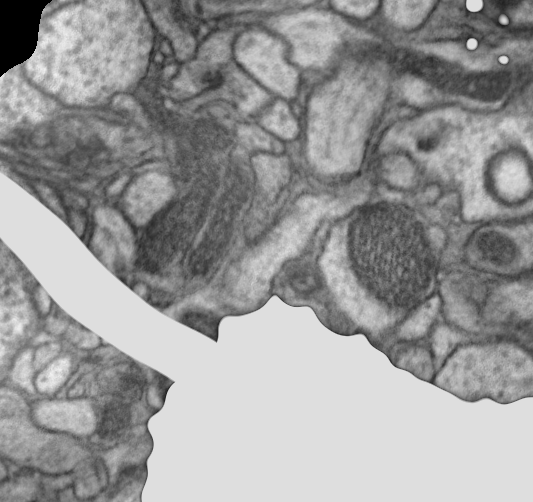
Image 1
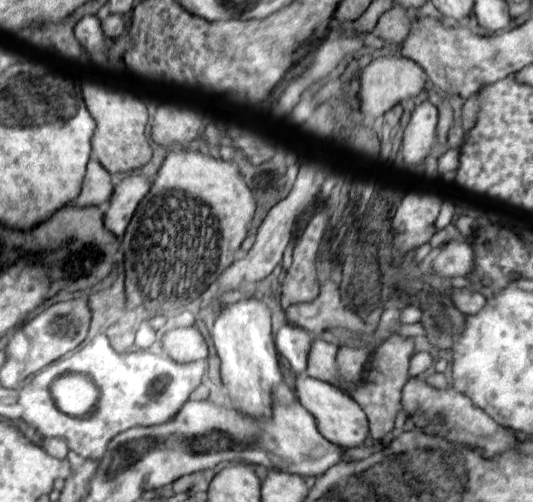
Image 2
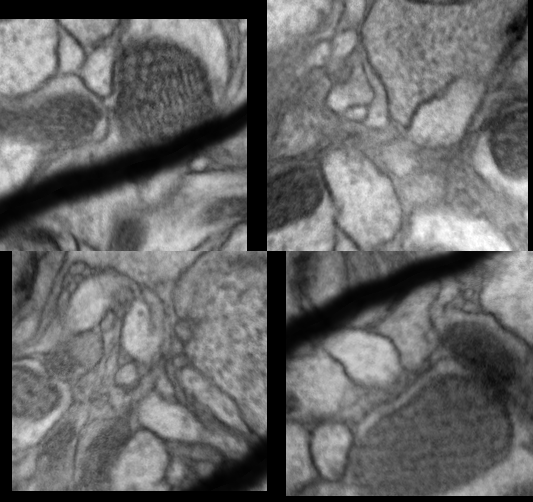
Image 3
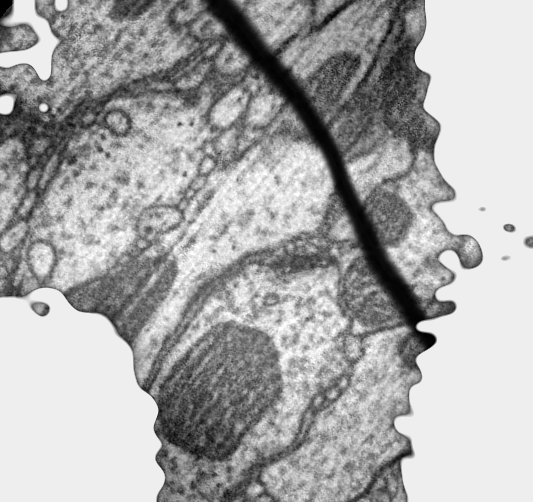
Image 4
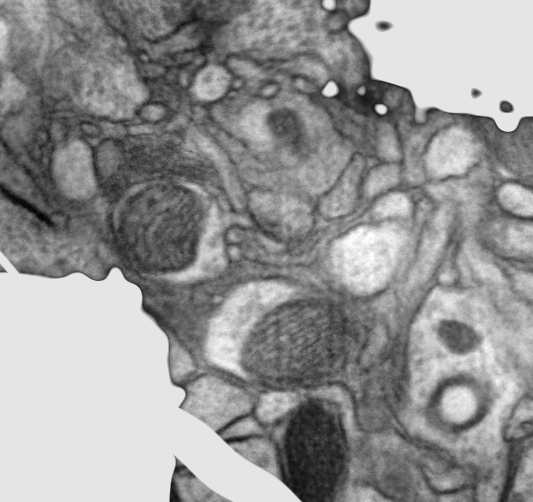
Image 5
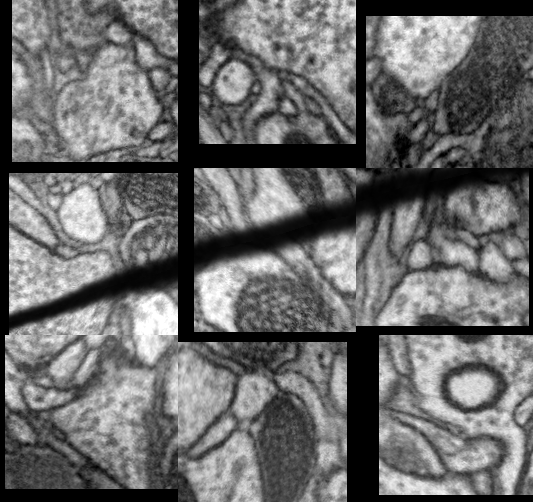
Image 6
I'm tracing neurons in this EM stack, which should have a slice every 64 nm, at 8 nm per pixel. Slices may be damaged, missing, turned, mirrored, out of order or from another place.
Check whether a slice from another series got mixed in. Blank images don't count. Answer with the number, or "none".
4

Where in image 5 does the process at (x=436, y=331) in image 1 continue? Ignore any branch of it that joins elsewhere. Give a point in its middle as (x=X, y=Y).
(x=247, y=426)

